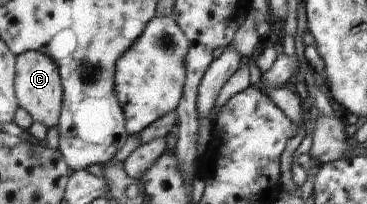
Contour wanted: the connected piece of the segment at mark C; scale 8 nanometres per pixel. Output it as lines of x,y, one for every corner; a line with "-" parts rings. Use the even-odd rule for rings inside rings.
28,50
16,56
16,94
17,102
25,109
32,121
39,121
47,128
60,123
61,107
64,105
64,85
61,83
60,68
49,55

